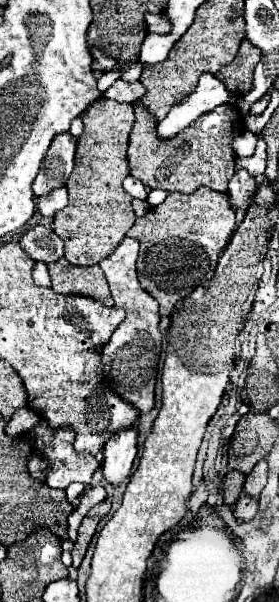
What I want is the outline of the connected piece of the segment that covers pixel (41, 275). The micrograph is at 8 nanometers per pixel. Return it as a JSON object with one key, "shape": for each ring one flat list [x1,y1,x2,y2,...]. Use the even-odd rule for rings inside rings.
{"shape":[[36,261,32,274,37,285,51,287,51,279,49,279,49,275,47,275,47,265,45,263,42,261]]}

